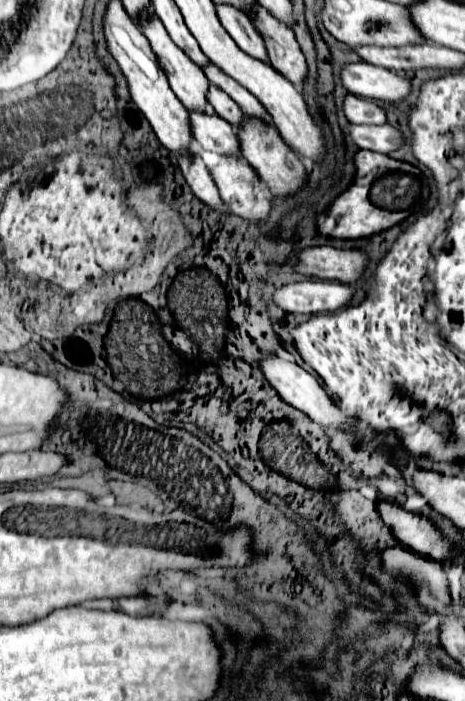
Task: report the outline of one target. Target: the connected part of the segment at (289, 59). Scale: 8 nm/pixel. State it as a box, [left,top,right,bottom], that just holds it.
[246,2,306,84]

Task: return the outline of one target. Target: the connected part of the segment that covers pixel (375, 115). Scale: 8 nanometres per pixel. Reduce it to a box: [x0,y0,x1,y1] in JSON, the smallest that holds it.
[342,94,386,124]

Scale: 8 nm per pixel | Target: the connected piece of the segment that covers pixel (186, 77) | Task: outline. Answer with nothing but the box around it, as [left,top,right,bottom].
[138,14,210,110]

